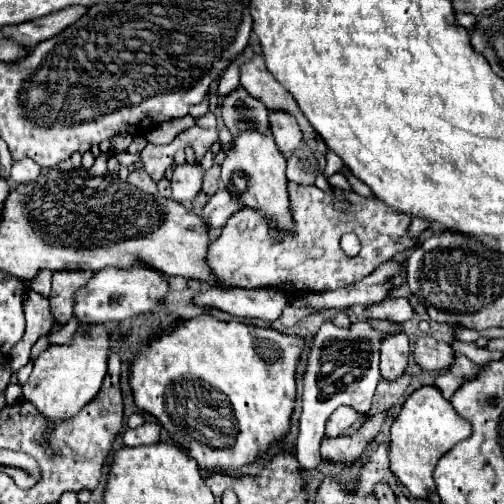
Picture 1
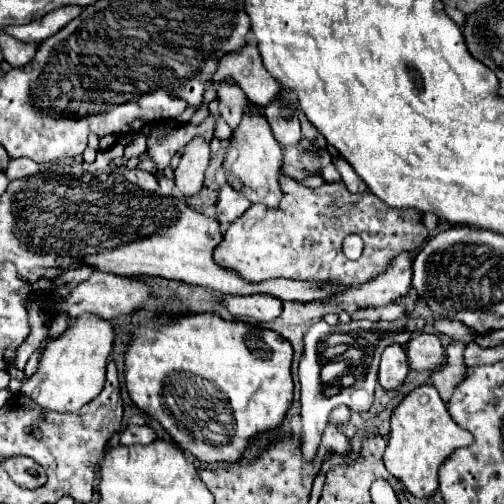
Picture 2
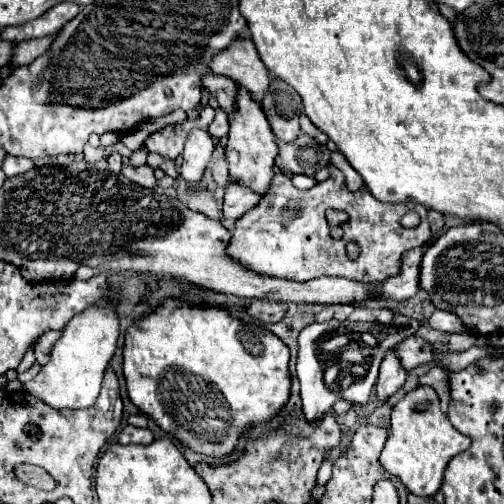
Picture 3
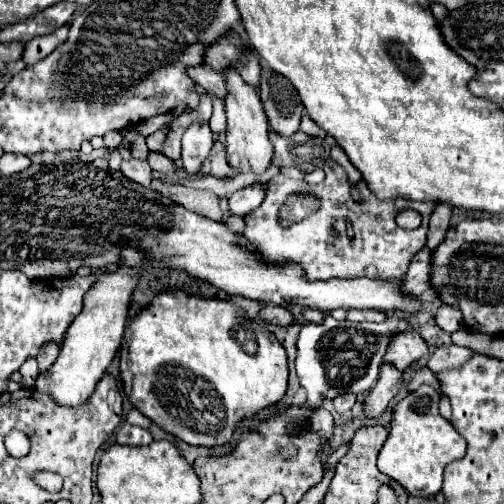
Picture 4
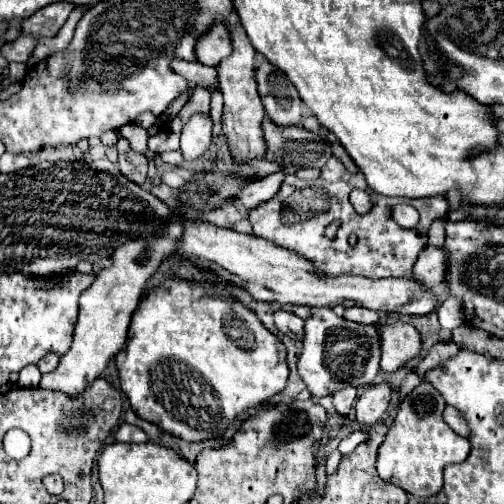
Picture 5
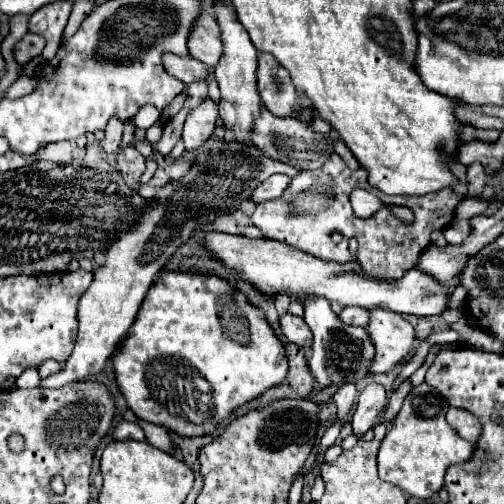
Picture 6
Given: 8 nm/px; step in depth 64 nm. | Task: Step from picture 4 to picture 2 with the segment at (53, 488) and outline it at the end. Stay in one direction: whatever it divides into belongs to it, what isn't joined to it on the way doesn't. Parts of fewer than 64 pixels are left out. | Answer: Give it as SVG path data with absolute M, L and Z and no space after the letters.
M12 458L12 460L6 460L2 466L10 474L10 478L22 488L34 489L46 484L46 472L34 460Z

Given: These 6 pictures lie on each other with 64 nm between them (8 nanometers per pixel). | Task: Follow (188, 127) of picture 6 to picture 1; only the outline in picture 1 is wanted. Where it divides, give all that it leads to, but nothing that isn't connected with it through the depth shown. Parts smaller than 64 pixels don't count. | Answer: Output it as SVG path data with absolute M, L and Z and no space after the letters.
M200 160L176 166L172 174L172 198L182 204L192 202L202 188L202 174Z

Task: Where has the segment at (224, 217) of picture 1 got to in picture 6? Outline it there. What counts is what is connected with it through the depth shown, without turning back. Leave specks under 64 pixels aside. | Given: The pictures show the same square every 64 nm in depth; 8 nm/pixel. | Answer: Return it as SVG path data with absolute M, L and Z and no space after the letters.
M274 174L270 176L268 180L264 180L256 190L254 190L254 196L252 196L252 202L262 202L262 200L270 200L270 198L278 198L282 196L282 192L290 186L290 176L286 174Z

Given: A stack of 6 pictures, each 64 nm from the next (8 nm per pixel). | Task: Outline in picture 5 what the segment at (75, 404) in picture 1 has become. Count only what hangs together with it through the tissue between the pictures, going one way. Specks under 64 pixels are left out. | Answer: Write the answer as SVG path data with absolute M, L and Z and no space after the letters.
M144 238L126 240L114 250L110 258L112 266L100 270L92 286L80 296L80 312L70 350L62 356L60 366L54 372L42 376L40 388L60 390L64 394L76 396L102 374L106 364L124 346L126 330L130 326L134 310L138 308L148 278L158 270L158 266L170 252L174 252L174 242L148 242Z

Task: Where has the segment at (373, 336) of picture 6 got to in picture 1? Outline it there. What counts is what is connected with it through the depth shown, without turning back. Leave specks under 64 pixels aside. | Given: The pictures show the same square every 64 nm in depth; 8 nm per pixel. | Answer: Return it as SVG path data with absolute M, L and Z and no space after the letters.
M420 334L416 338L414 348L414 360L422 370L448 370L448 366L454 362L452 346L434 340L430 334Z

